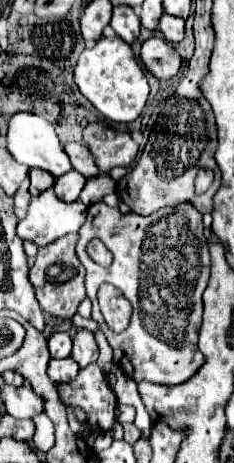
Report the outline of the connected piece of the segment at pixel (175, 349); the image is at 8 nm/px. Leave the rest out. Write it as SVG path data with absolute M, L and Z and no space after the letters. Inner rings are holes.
M97 202L89 206L87 220L81 226L81 238L77 242L77 258L85 266L85 288L87 296L93 302L91 318L99 324L99 330L105 334L111 350L113 350L113 364L117 364L131 380L139 382L153 382L153 384L181 384L189 380L197 368L203 364L203 356L197 348L197 336L201 328L201 314L203 314L203 290L209 280L209 248L203 236L203 222L201 214L189 204L167 206L159 212L149 216L139 214L121 214L119 208L109 208L105 202ZM91 238L99 238L113 254L113 262L109 268L97 266L85 252L85 246ZM109 282L113 284L133 306L131 324L125 332L113 332L107 328L99 304L97 304L97 288Z

